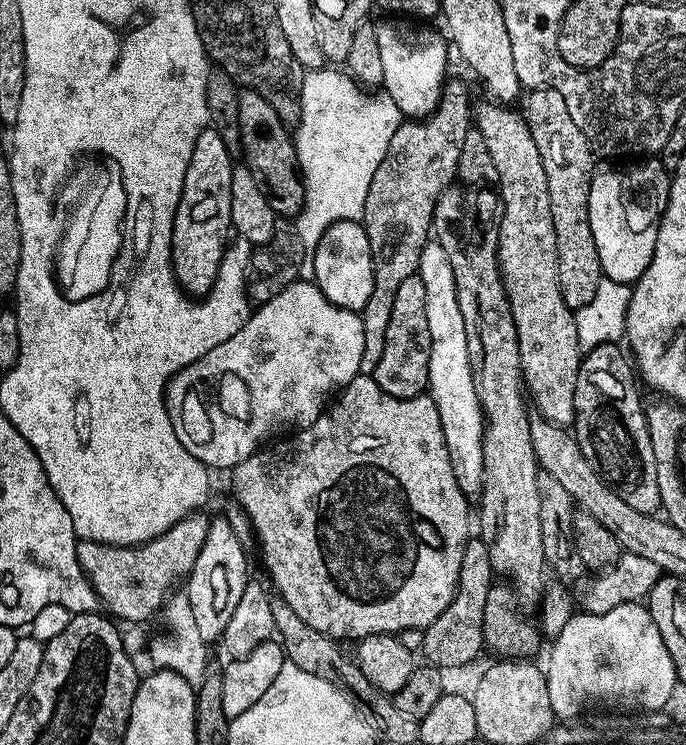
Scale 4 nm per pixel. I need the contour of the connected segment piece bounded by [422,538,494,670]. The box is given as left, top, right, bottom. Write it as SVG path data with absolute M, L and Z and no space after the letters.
M469 539L462 554L460 567L460 584L456 587L456 597L446 606L442 615L423 629L424 642L422 645L423 658L429 665L435 665L441 670L460 668L468 664L476 655L485 651L483 640L483 606L486 604L486 594L489 585L493 583L494 573L488 544L485 541Z

